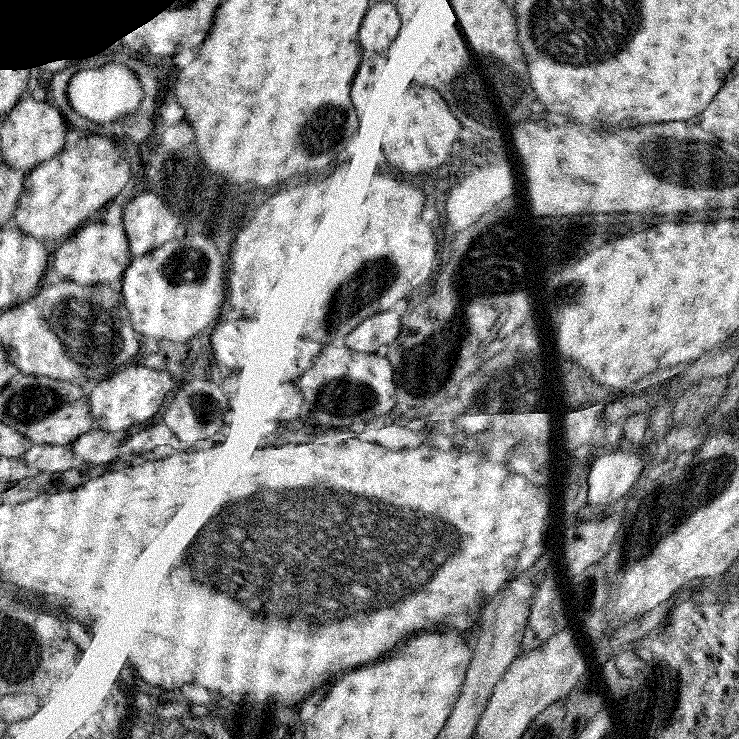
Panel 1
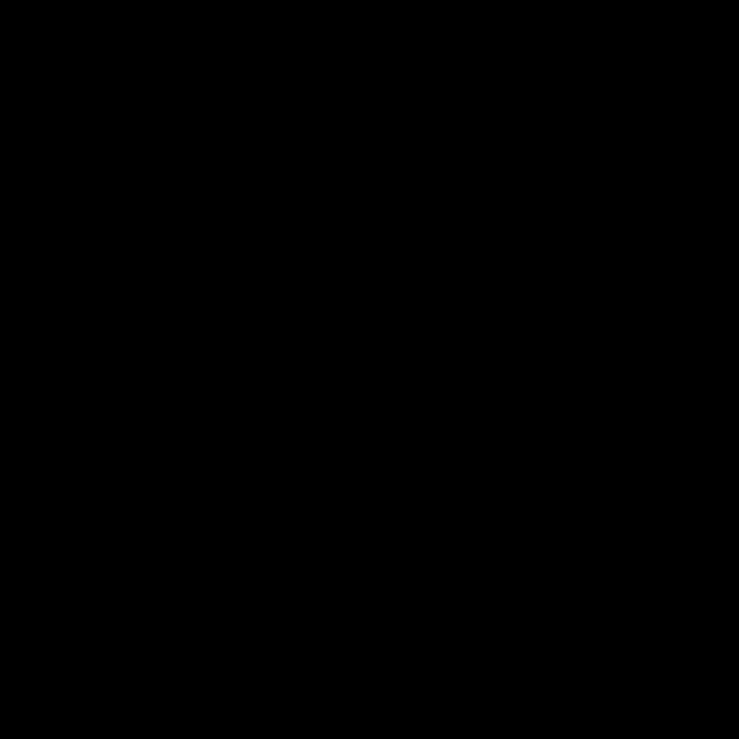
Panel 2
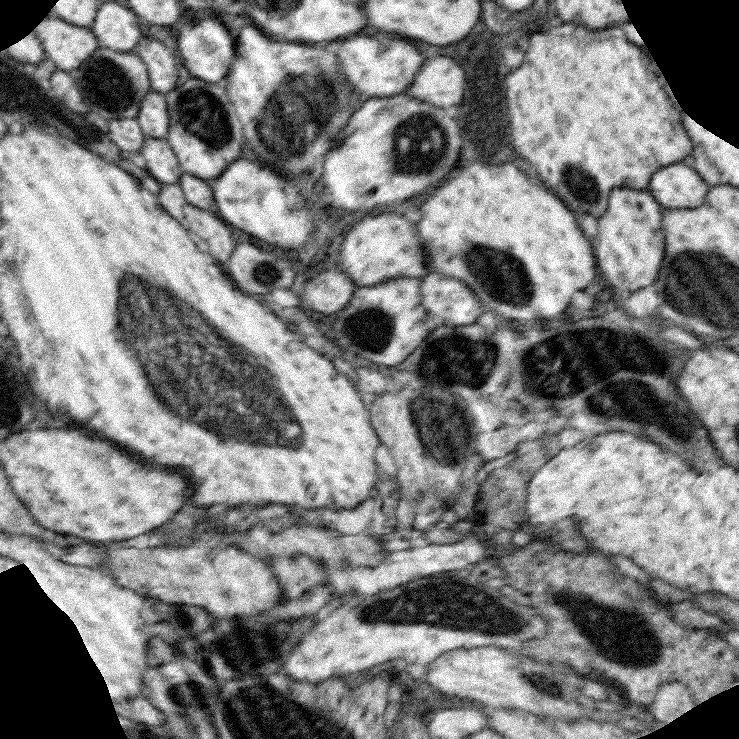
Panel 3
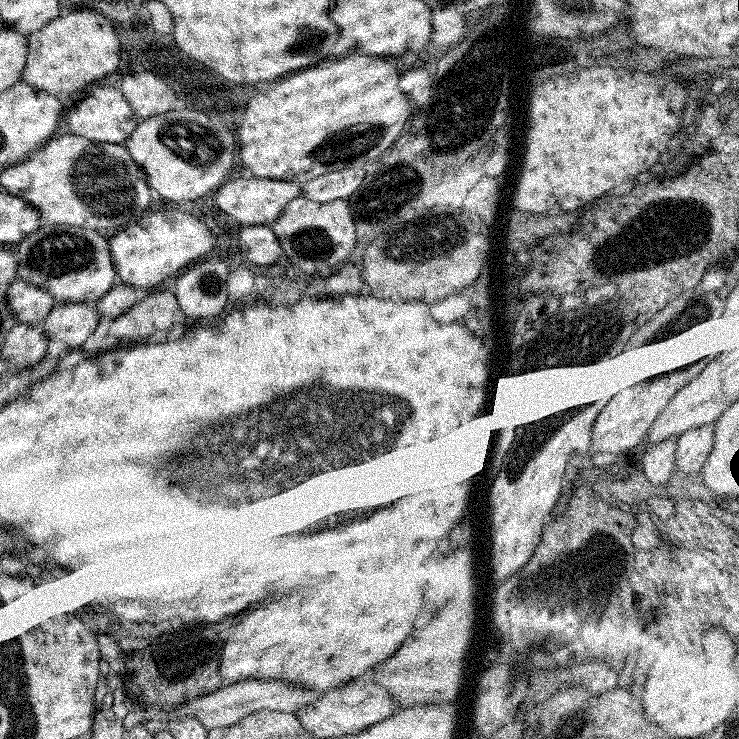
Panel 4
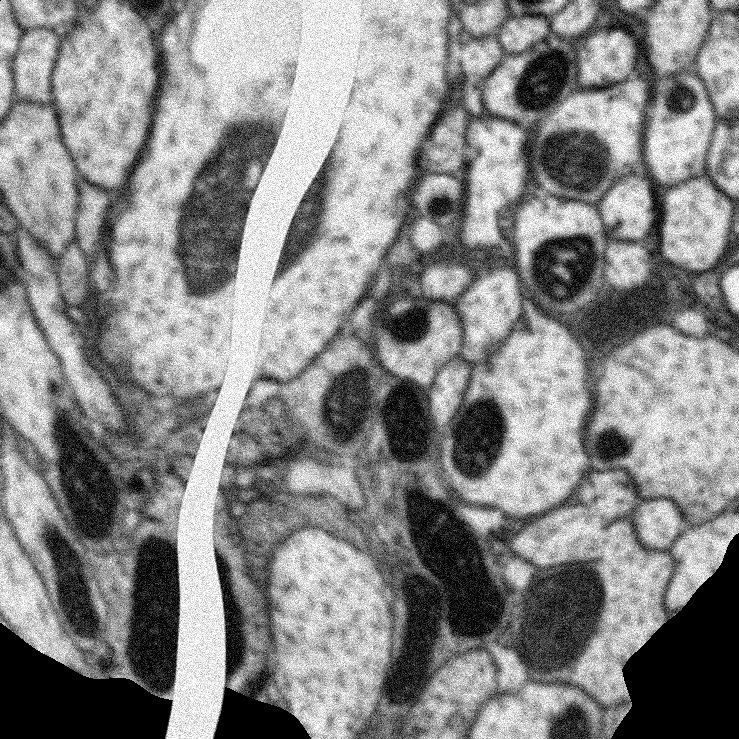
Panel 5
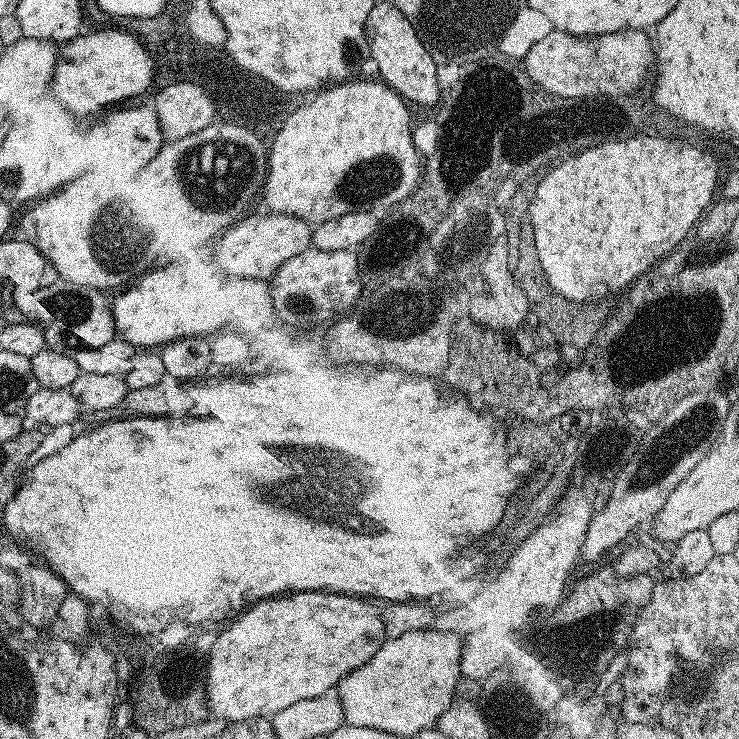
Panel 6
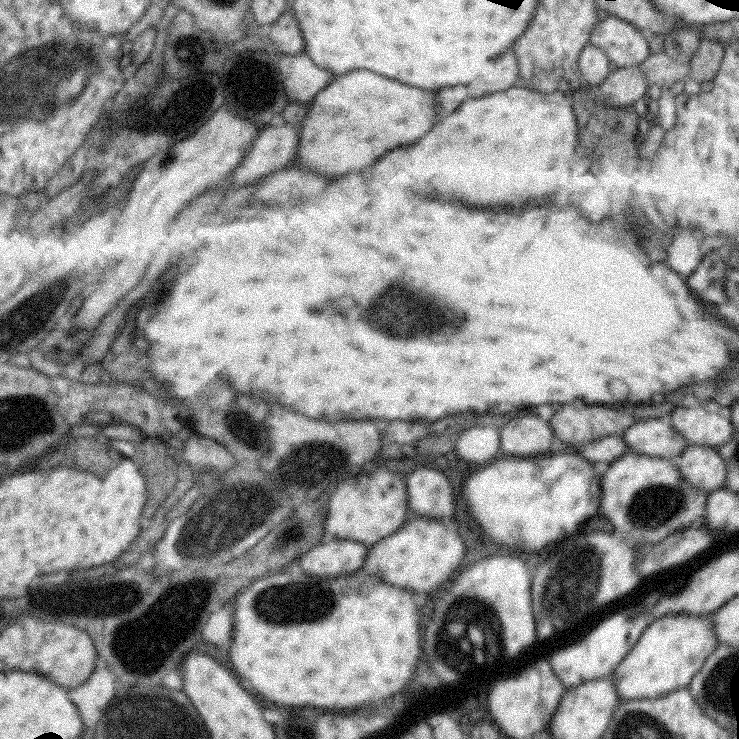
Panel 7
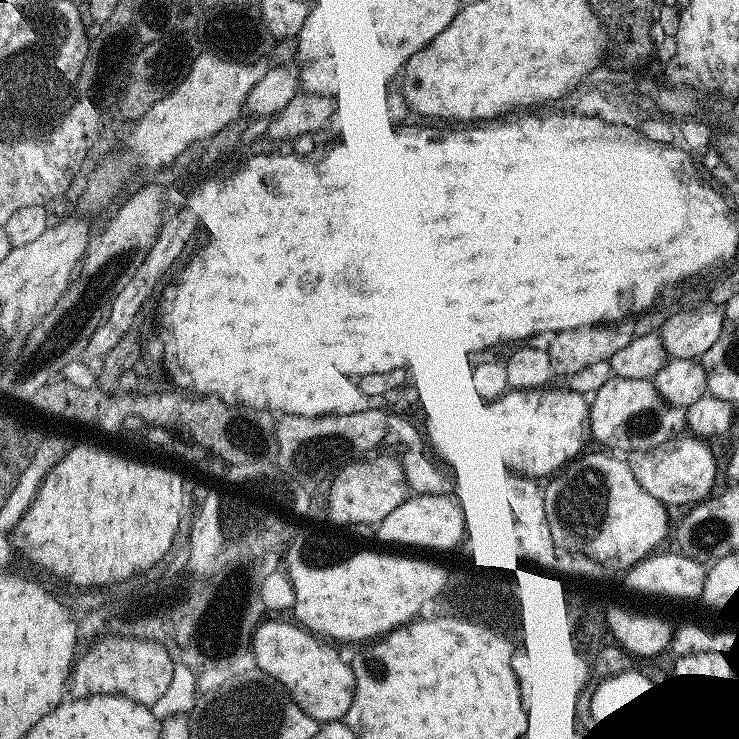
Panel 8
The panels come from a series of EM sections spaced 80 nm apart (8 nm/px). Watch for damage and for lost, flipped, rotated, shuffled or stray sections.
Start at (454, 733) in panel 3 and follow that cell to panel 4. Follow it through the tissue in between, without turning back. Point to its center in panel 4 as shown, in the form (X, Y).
(659, 464)

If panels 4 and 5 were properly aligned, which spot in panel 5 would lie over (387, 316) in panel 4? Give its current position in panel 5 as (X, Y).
(301, 343)

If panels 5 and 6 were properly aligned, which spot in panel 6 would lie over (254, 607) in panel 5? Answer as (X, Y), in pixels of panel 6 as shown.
(632, 299)

